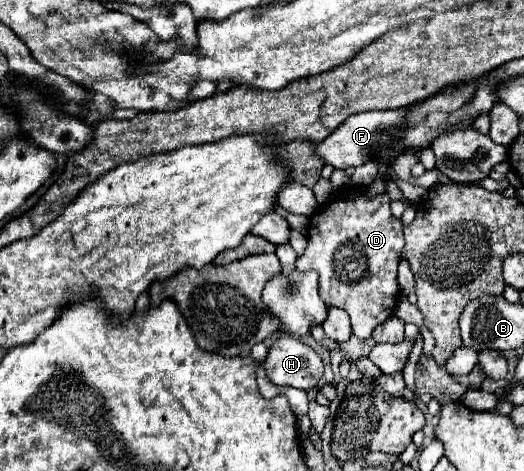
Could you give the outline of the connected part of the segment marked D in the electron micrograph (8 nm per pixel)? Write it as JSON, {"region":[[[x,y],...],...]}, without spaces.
{"region":[[[363,193],[351,195],[351,197],[337,195],[333,201],[323,205],[309,219],[307,249],[297,259],[297,271],[317,271],[319,273],[321,299],[325,301],[325,305],[345,309],[351,317],[353,335],[357,335],[361,339],[371,337],[371,331],[395,313],[397,299],[399,299],[397,265],[401,259],[401,251],[405,247],[405,239],[403,239],[403,225],[397,217],[393,217],[389,203],[391,203],[391,199],[387,193],[381,193],[375,197],[367,197]]]}

